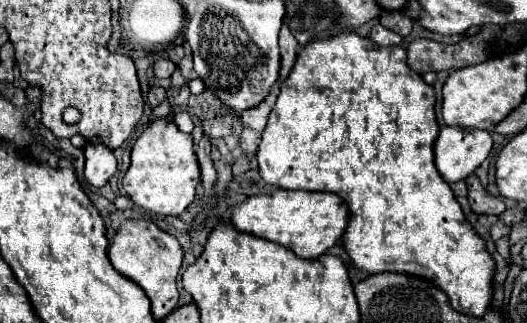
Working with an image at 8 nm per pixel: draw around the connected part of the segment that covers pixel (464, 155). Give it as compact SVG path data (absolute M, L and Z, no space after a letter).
M441 127L435 141L435 165L447 183L467 179L491 153L493 141L487 131L463 131Z

